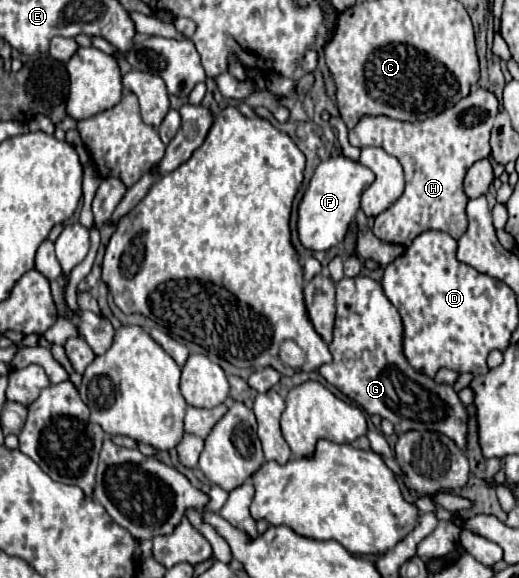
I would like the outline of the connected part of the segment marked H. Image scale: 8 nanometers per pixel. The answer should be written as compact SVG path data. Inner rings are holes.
M474 87L468 97L458 101L452 109L442 111L438 117L428 117L426 121L398 121L390 117L362 117L354 129L348 131L348 141L356 147L380 147L386 153L398 157L398 161L404 165L406 173L406 189L402 197L388 207L384 213L380 213L374 221L374 235L386 243L398 243L398 245L408 245L416 235L420 235L426 229L438 229L454 239L460 239L466 231L468 219L466 219L466 203L468 197L462 189L462 181L466 171L478 161L490 155L490 129L494 123L494 117L498 115L498 99L494 93Z

